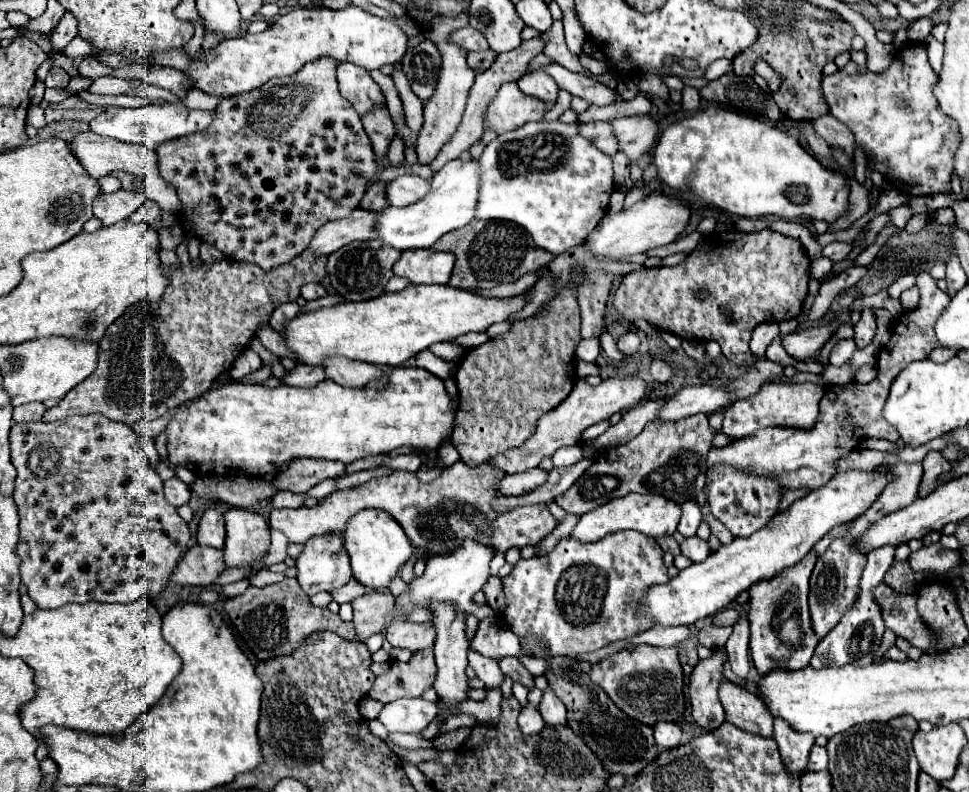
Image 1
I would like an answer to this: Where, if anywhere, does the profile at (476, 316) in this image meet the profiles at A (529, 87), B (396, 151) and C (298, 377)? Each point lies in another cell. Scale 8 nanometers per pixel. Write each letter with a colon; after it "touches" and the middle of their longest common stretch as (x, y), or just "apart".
A: apart
B: apart
C: touches (309, 364)

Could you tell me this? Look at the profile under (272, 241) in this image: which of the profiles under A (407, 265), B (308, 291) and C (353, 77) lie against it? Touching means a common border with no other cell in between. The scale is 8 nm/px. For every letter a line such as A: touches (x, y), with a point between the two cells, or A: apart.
A: apart
B: apart
C: touches (343, 96)

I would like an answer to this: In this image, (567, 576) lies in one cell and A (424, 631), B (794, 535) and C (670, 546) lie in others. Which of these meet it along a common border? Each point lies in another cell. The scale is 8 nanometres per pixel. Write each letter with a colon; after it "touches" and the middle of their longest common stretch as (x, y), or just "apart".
A: apart
B: touches (645, 597)
C: touches (658, 545)

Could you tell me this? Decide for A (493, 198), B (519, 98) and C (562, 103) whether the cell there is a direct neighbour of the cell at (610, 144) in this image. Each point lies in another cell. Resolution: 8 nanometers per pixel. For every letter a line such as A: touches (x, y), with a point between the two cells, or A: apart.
A: touches (592, 142)
B: apart
C: apart

